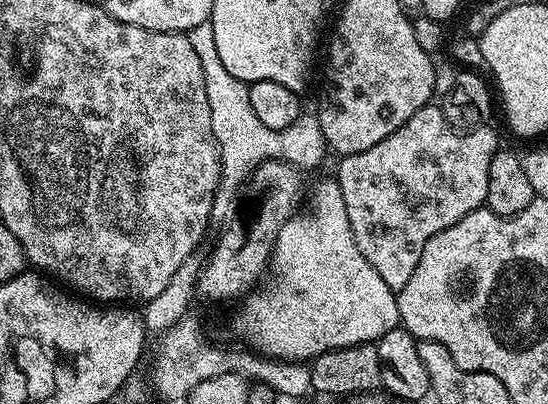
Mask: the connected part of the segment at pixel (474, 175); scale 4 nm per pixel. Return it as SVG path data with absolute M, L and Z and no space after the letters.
M430 103L417 110L405 126L393 130L389 138L377 142L377 146L338 161L337 179L341 186L341 198L345 198L345 214L349 218L349 226L353 226L357 250L361 250L369 266L381 274L385 286L398 294L405 282L413 278L413 270L417 270L417 262L421 262L425 242L441 234L441 230L461 222L465 214L486 205L489 162L500 148L501 144L491 126L467 131L454 128L445 118L442 107Z

